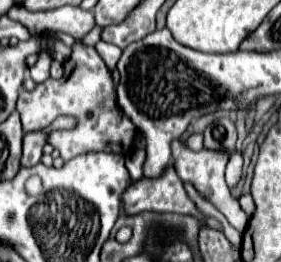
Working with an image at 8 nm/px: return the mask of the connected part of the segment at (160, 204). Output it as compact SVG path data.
M172 165L166 173L158 179L140 179L132 187L128 187L122 195L122 213L124 215L138 215L142 211L156 211L156 213L184 213L194 215L204 221L204 215L196 209L192 199L186 195L184 185Z

